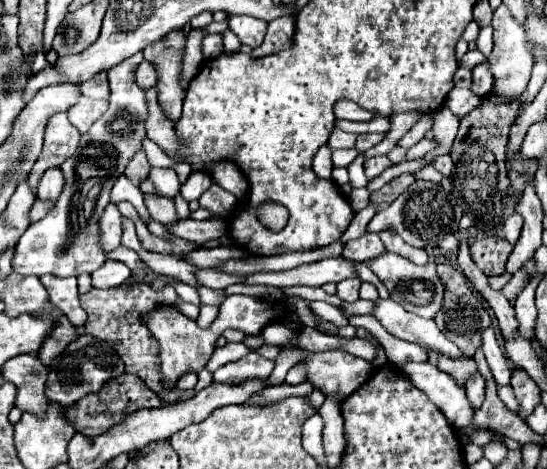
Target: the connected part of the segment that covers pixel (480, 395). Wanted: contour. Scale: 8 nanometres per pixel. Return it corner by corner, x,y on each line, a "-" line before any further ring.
475,376
475,378
471,378
469,382
467,382
467,400
475,406
475,408
479,408
481,404
483,404
483,400
485,400
485,380
483,380
483,376

